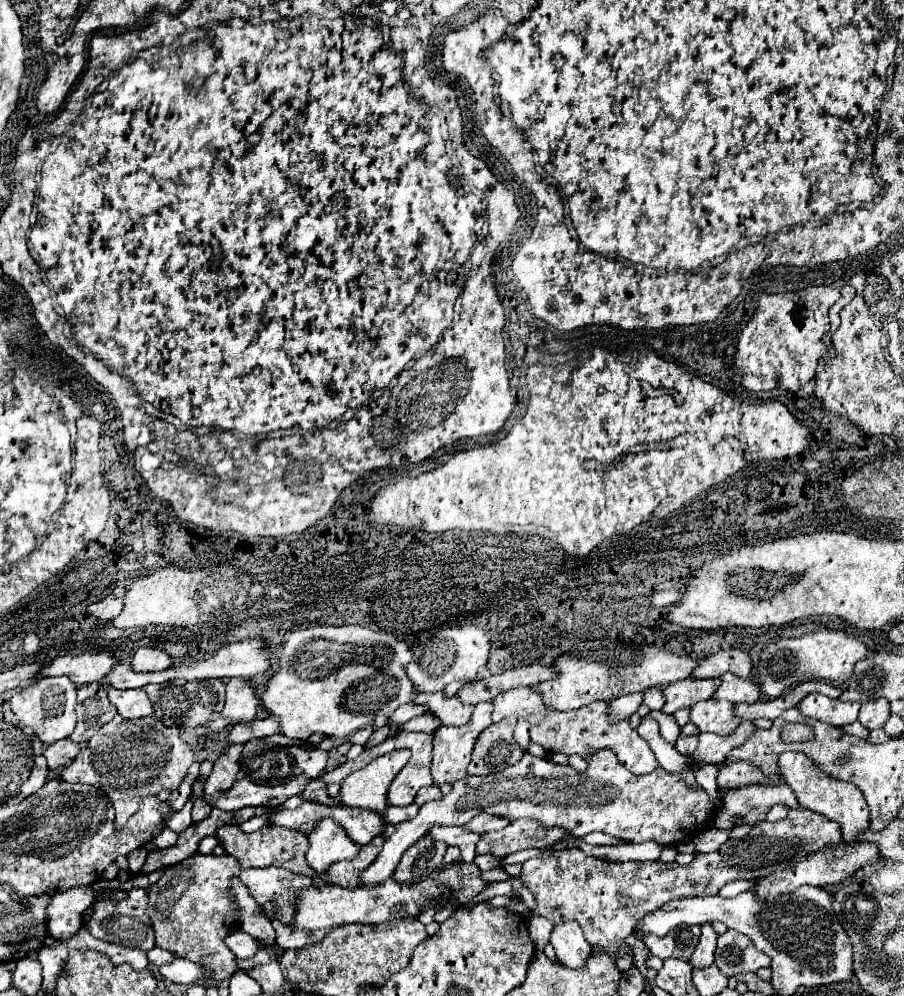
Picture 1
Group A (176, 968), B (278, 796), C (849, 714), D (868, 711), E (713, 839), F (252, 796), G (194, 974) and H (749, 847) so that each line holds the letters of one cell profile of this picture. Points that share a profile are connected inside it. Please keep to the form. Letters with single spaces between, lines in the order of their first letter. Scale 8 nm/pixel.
A G
B F
C
D
E
H

